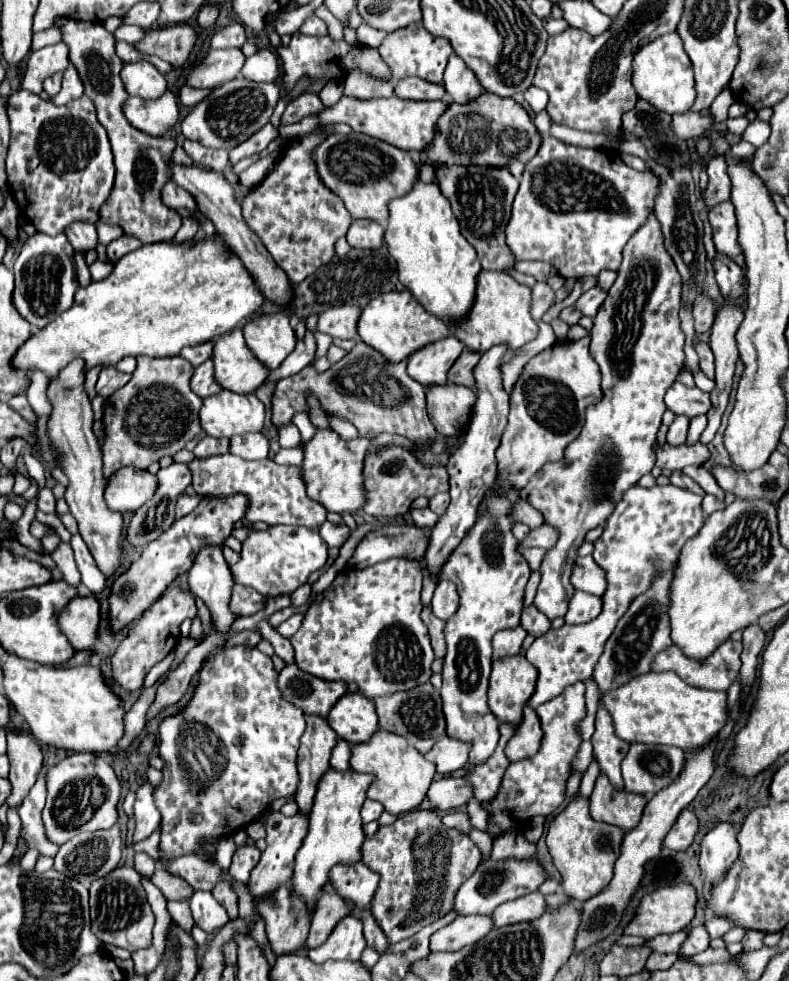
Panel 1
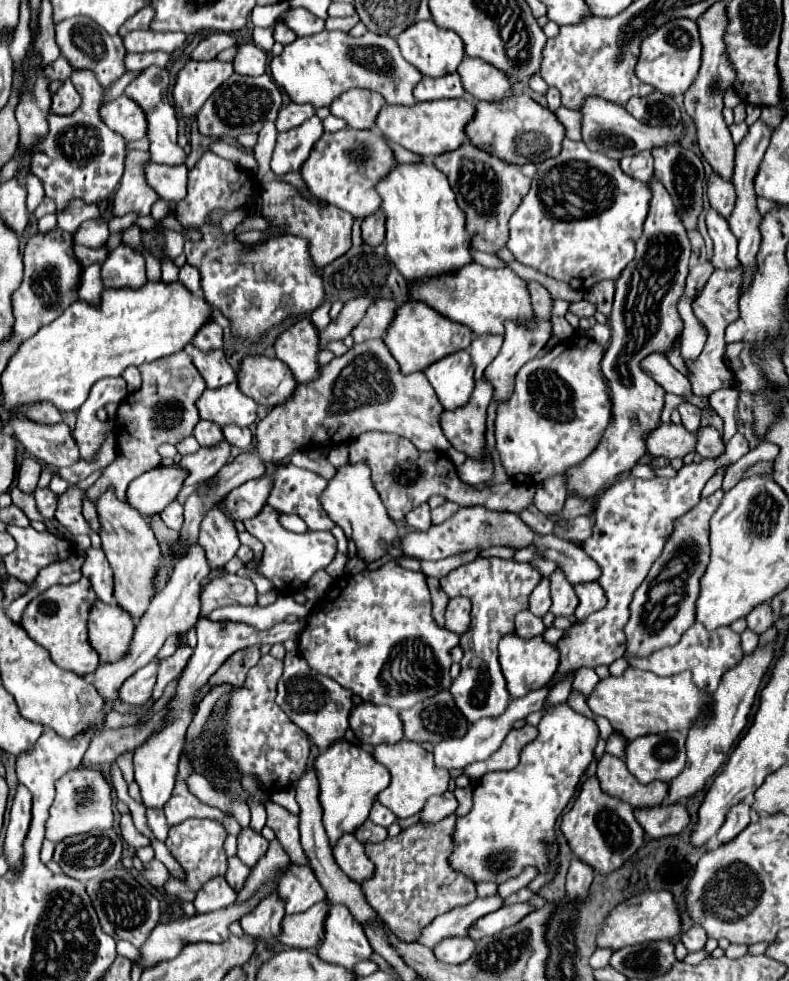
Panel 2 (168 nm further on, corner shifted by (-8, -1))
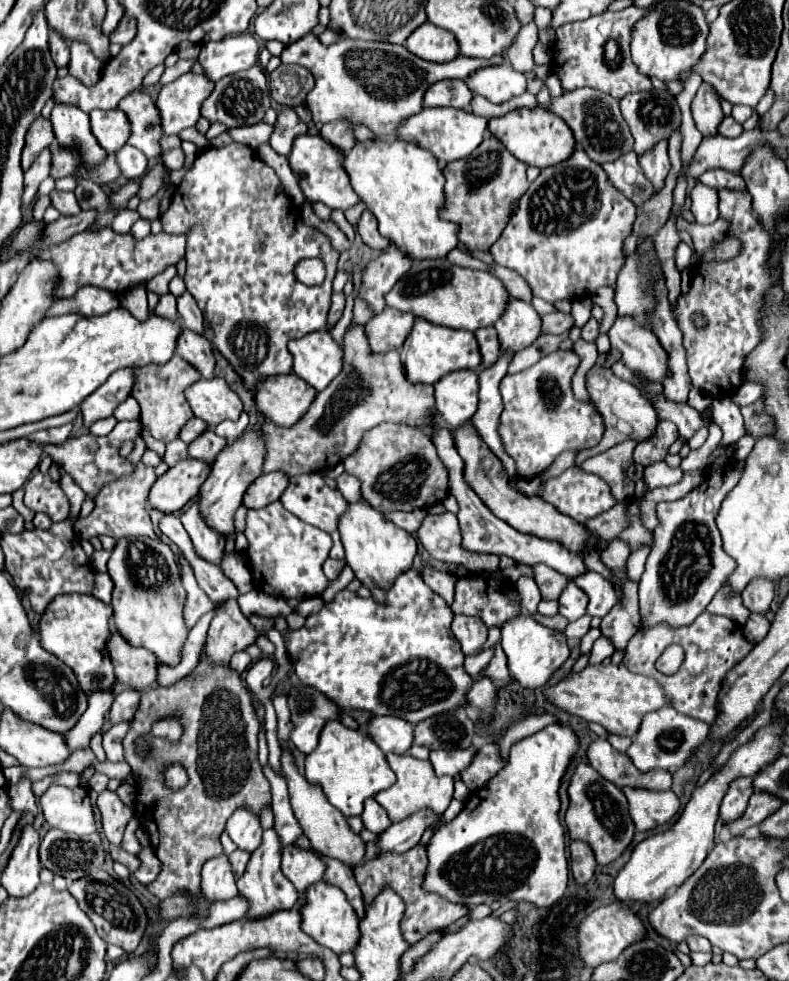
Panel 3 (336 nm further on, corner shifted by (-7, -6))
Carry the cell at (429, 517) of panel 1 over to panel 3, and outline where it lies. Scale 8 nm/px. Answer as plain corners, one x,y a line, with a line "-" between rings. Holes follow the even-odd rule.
412,510
412,512
390,512
390,514
384,514
386,520
390,520
392,524
400,526
402,530
410,532
410,534
416,534
414,530
418,530
418,526
422,524
424,516
428,512
426,510

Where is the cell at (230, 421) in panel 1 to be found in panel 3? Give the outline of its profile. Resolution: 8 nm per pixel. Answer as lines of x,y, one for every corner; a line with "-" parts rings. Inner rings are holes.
214,376
212,380
198,380
186,388
186,400
194,412
194,416
202,418
210,428
218,426
222,420
238,420
242,414
242,402
236,392
228,388
228,384

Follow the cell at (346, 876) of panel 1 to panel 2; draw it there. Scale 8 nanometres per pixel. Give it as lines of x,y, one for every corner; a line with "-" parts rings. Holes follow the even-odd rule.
343,835
339,839
339,843
333,847
333,857
341,871
355,883
363,883
375,873
371,859
363,851
363,845
351,835

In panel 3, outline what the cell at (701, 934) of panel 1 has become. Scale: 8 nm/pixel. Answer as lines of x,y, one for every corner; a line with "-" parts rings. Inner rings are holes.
690,936
686,940
686,944
688,944
688,948
692,952
710,952
710,942
706,938
702,938
702,936

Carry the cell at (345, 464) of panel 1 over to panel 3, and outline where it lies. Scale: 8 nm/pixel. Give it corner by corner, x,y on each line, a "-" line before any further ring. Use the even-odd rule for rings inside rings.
366,500
350,504
340,518
338,526
342,534
342,544
346,548
346,562
354,570
354,576
372,592
372,598
378,604
386,604
386,590
394,580
412,568
416,556
416,538
406,530
384,520
384,516
370,508

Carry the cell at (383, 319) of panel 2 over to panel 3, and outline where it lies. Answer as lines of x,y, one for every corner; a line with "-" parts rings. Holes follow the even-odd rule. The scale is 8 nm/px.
392,308
382,310
378,316
374,316
366,324
366,334
368,334
370,346
376,352
388,352
394,348
400,350
414,326
414,320
416,320
414,314
398,312

